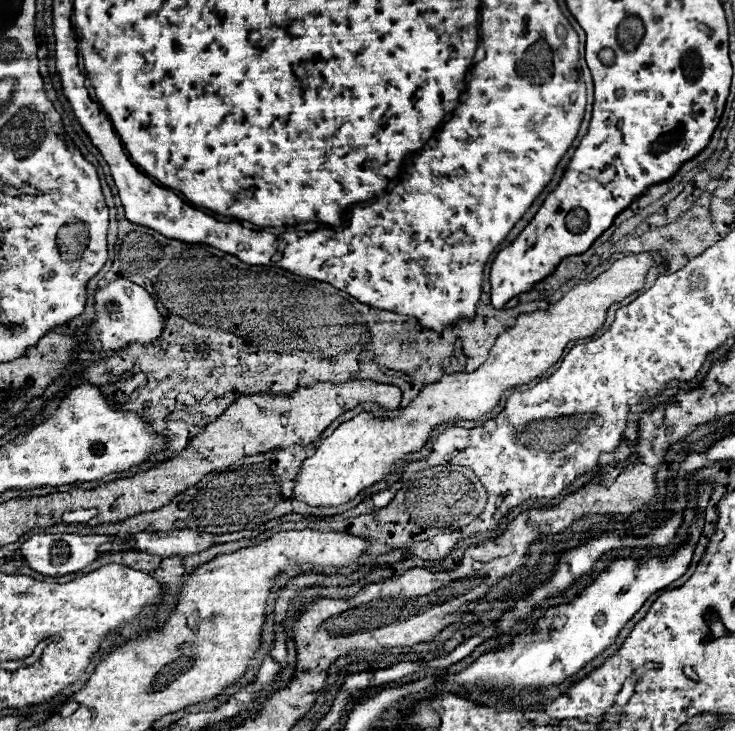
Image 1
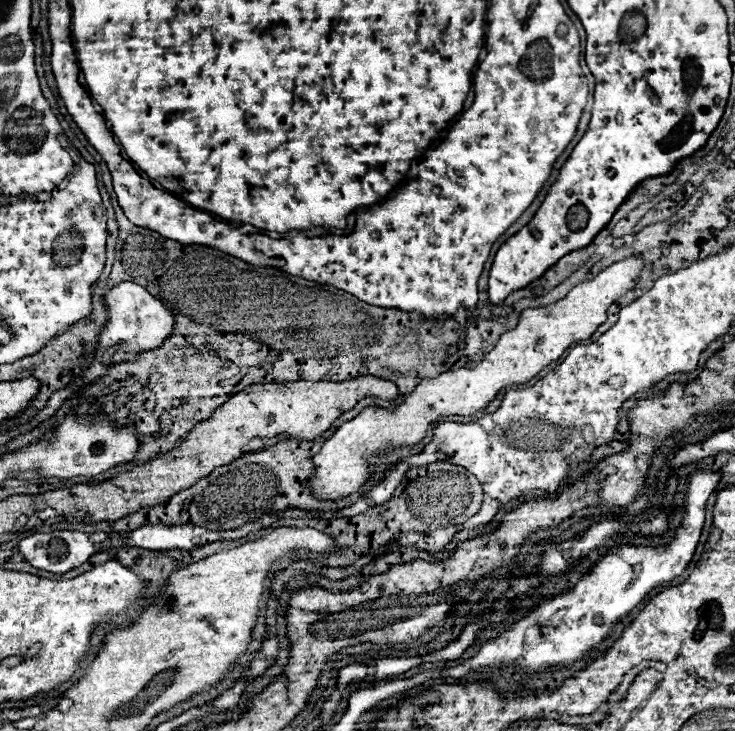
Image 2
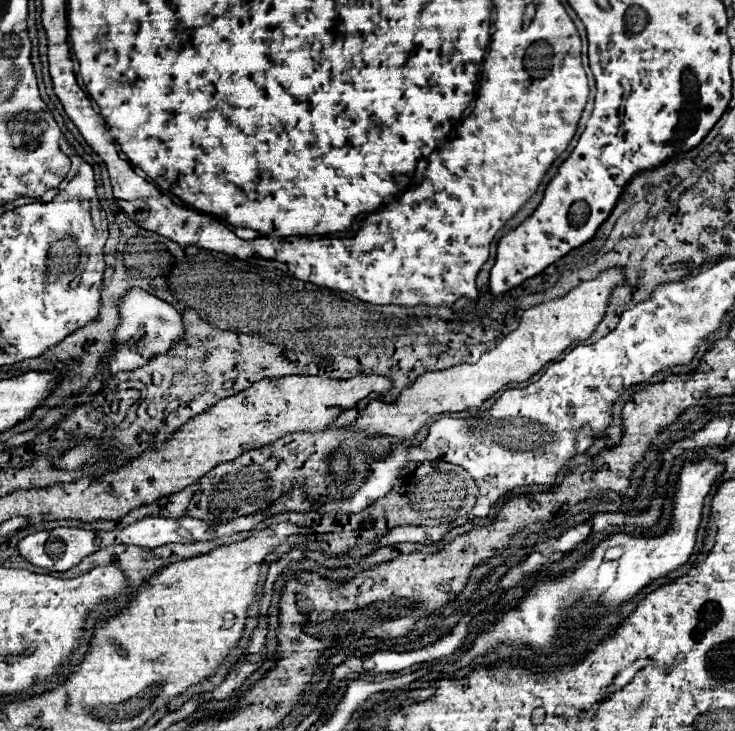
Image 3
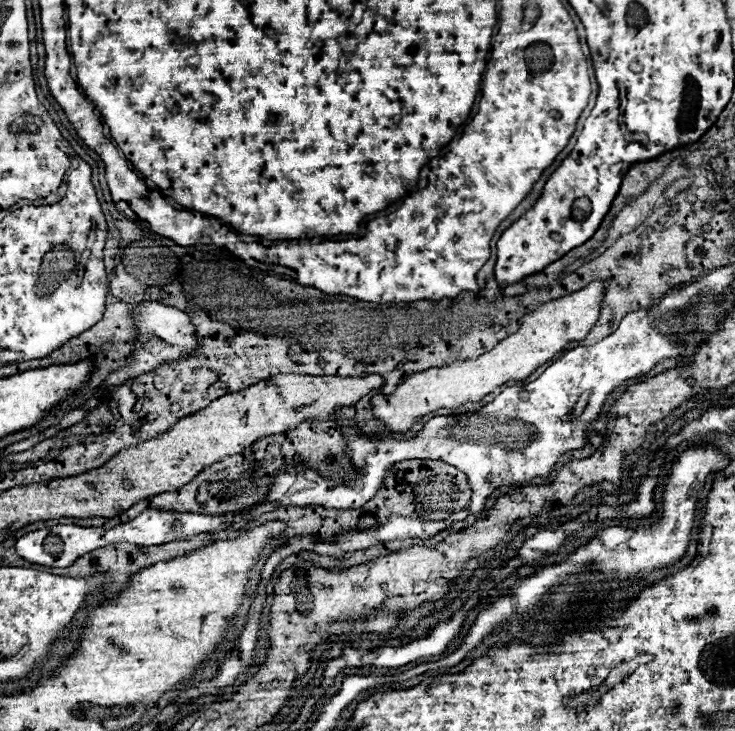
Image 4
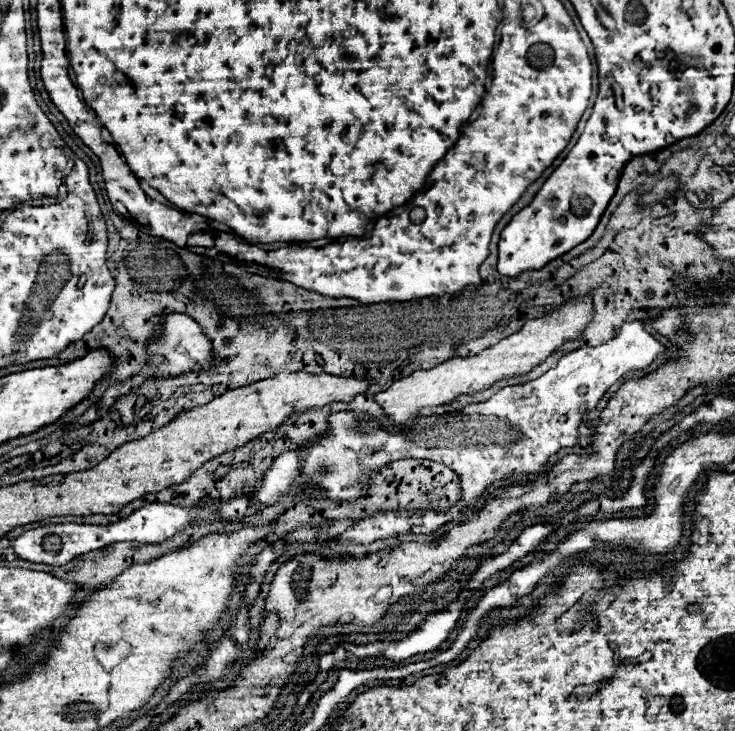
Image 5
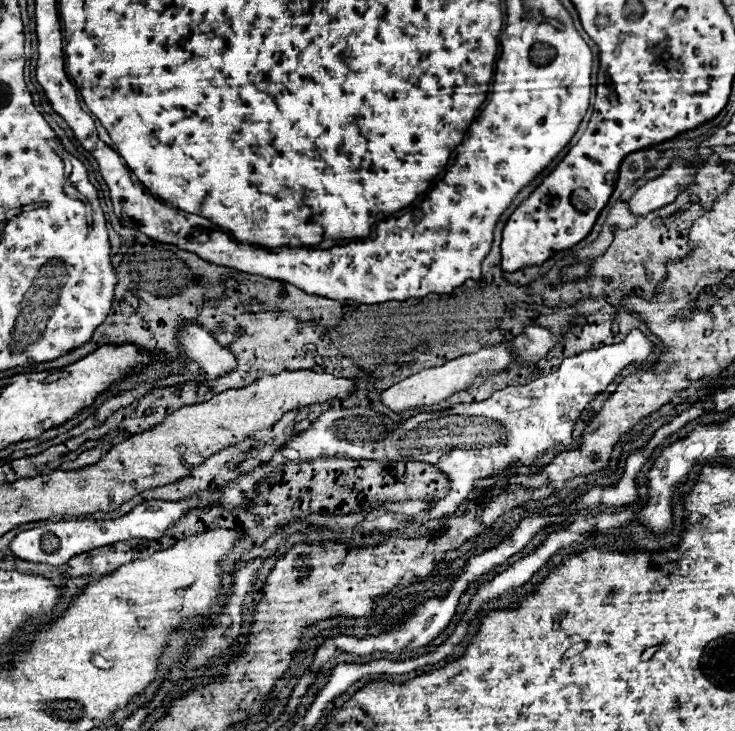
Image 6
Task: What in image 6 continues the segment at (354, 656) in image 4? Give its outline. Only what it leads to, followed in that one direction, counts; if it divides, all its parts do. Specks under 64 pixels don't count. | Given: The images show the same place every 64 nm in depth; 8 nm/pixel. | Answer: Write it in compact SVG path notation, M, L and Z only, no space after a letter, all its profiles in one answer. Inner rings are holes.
M485 551L473 555L467 560L464 569L462 570L459 579L454 583L453 587L449 591L448 595L442 600L434 598L434 600L426 600L426 604L422 606L416 606L408 618L398 624L394 630L386 632L386 634L380 634L380 636L368 636L368 638L354 638L354 636L338 636L338 638L328 638L324 642L324 646L320 646L314 654L314 662L312 662L312 668L310 668L310 674L308 670L300 678L300 702L306 695L306 688L314 683L314 676L316 670L322 668L330 658L334 658L338 652L352 652L352 654L358 654L358 656L366 656L366 654L372 654L372 652L394 652L394 654L404 654L404 652L414 652L414 650L420 650L420 648L426 648L426 646L432 646L434 640L444 634L444 630L450 626L452 618L456 616L456 608L458 608L458 600L461 595L467 590L469 584L476 582L479 577L484 575L484 554Z

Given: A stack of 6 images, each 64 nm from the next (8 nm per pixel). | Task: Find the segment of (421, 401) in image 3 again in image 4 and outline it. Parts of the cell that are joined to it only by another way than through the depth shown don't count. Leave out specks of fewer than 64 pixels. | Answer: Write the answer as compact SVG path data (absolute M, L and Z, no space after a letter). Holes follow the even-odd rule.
M596 280L578 292L546 302L522 318L520 330L498 342L490 352L476 360L458 360L444 368L418 372L402 382L392 396L378 394L372 398L372 418L380 420L390 432L406 434L426 414L440 408L460 408L464 402L480 402L508 380L526 380L538 366L552 360L574 340L584 340L596 324L604 300L606 282Z

